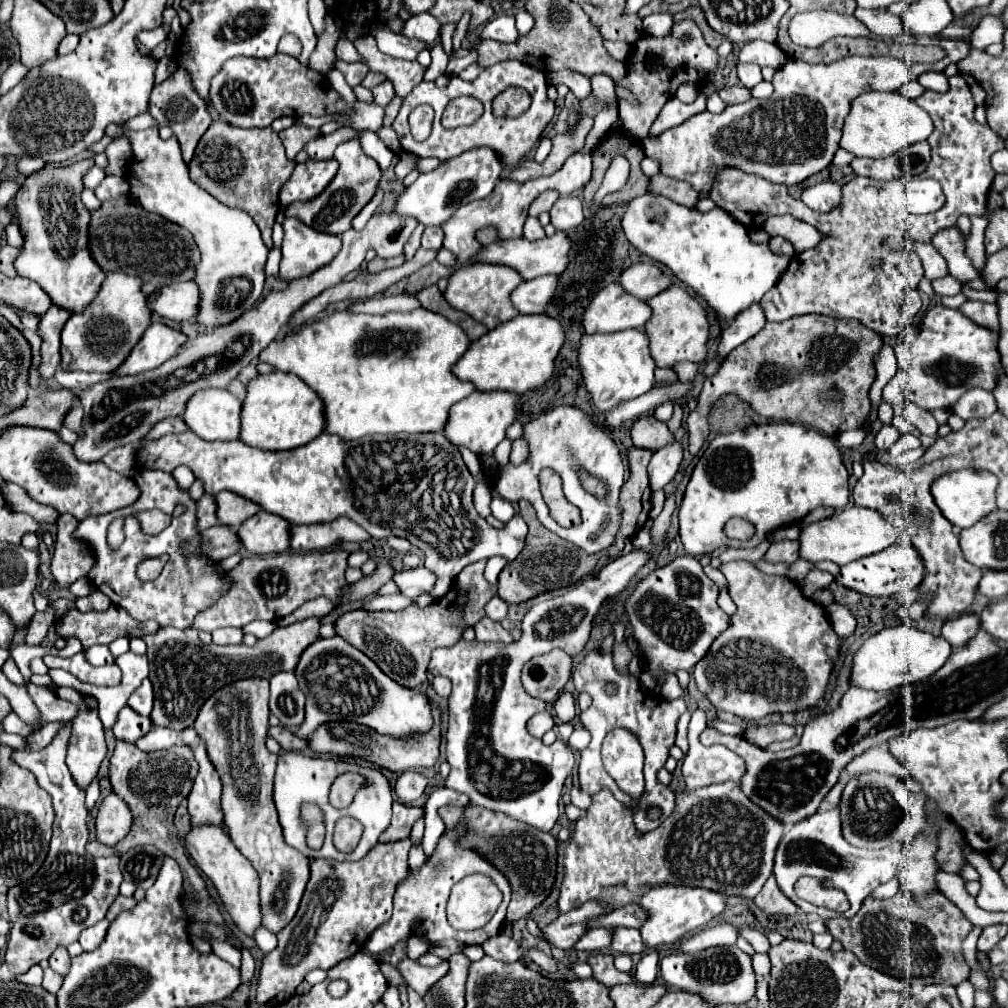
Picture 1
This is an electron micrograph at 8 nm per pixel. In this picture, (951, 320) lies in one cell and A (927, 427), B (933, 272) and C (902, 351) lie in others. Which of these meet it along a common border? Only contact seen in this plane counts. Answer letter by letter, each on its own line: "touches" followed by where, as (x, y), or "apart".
A: touches (917, 405)
B: apart
C: touches (910, 354)

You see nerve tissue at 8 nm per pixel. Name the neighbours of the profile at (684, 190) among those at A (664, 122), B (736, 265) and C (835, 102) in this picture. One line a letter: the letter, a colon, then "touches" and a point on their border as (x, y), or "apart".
A: apart
B: touches (671, 200)
C: touches (682, 180)

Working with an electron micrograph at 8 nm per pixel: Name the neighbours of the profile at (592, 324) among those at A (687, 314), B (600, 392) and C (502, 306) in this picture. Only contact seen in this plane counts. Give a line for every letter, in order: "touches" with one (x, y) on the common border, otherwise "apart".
A: touches (651, 313)
B: touches (613, 331)
C: apart

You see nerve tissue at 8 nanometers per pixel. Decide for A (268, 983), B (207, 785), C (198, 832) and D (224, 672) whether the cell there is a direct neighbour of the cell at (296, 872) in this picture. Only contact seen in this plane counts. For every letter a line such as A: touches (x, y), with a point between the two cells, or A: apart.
A: touches (301, 897)
B: touches (219, 778)
C: touches (252, 867)
D: touches (225, 686)

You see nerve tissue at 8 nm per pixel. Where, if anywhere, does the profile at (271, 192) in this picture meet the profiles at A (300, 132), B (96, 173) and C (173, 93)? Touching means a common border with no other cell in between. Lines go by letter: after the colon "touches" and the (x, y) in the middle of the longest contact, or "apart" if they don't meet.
A: touches (284, 147)
B: apart
C: touches (199, 141)

